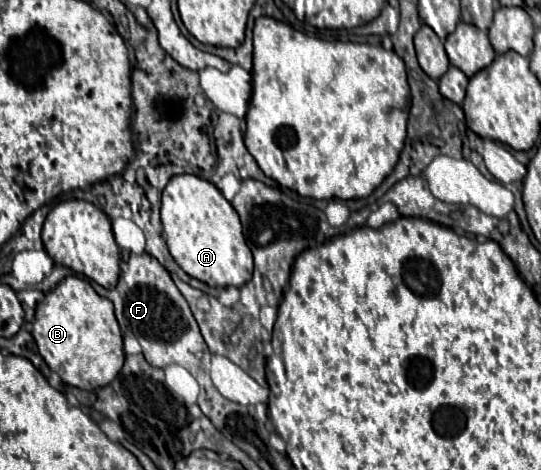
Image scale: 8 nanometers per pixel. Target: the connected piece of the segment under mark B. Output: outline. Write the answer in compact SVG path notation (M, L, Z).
M75 275L61 279L53 291L45 293L43 301L37 305L33 337L39 347L41 357L49 365L49 369L55 371L67 385L87 389L87 391L99 389L99 387L109 385L123 367L123 359L125 359L123 339L121 339L119 323L113 313L113 303L109 303L109 299L101 297L85 279L79 279Z

